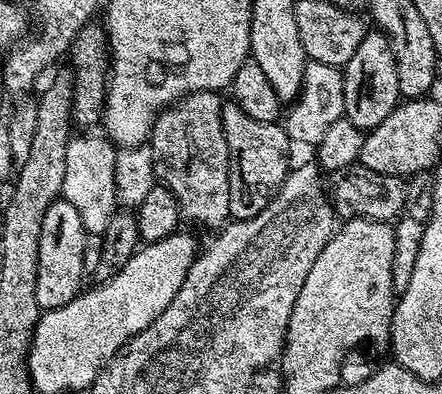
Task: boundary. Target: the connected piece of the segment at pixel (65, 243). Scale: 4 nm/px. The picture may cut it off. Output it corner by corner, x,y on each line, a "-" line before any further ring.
59,198
49,207
43,218
43,234
39,234
39,274
35,282
35,298
42,310
63,306
82,291
81,276
86,275
83,266
86,235
78,211
66,200

